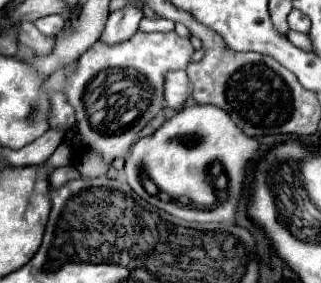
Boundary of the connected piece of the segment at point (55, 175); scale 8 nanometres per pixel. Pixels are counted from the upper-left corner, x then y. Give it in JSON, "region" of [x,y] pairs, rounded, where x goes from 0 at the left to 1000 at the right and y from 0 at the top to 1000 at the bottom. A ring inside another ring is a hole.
{"region":[[[215,583],[215,590],[178,590],[178,597],[165,597],[159,618],[153,618],[165,668],[202,654],[202,647],[221,640],[221,633],[246,633],[246,625],[252,625],[252,618],[246,618],[246,604],[240,604],[227,583]]]}

